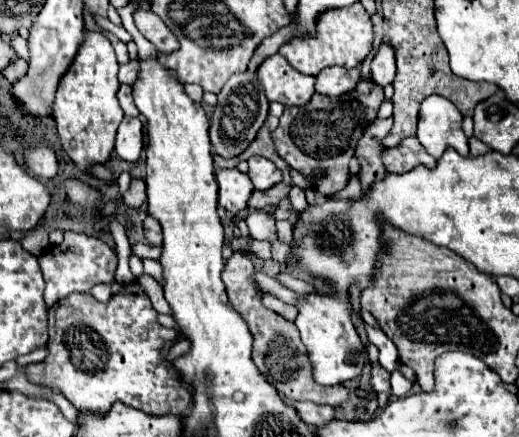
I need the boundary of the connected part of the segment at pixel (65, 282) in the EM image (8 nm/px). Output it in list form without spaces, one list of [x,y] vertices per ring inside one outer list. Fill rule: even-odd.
[[[68,230],[58,246],[50,246],[42,256],[38,256],[38,266],[46,282],[44,302],[52,308],[60,298],[66,298],[72,292],[88,292],[96,284],[112,282],[116,272],[116,254],[102,240]]]

